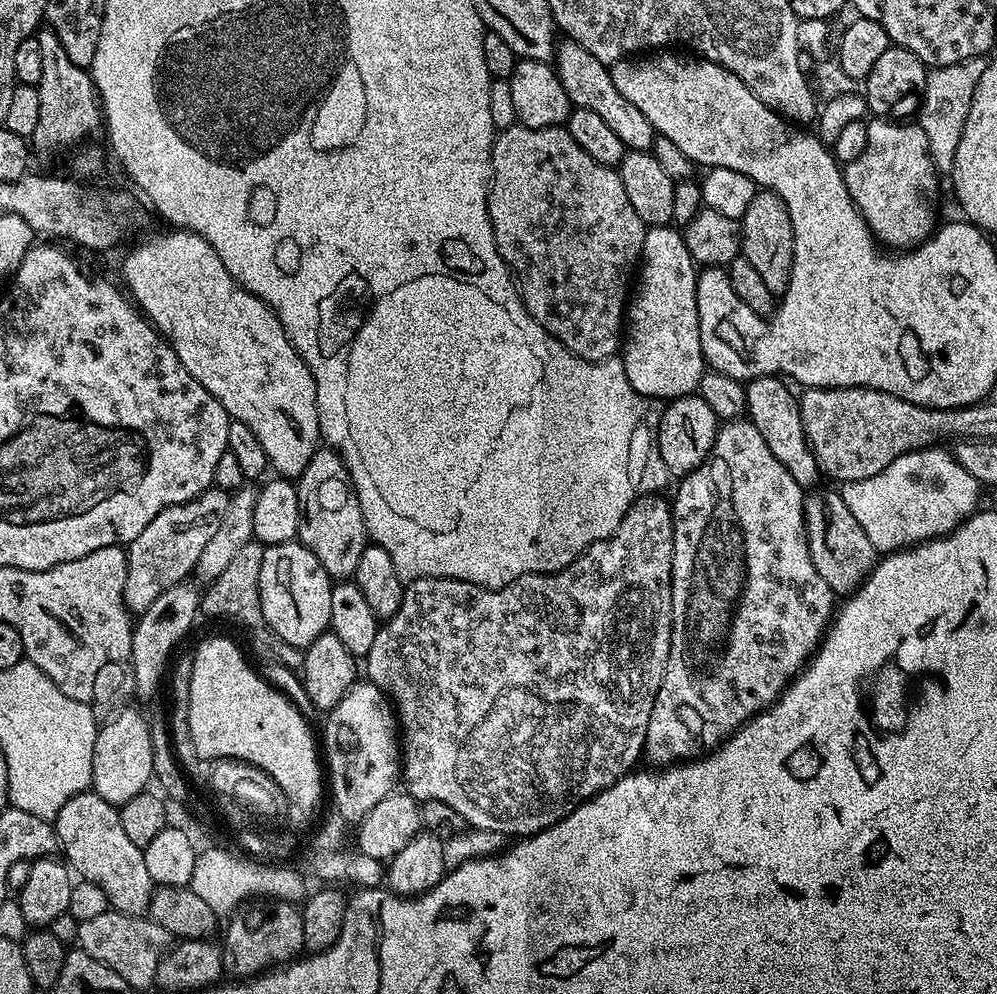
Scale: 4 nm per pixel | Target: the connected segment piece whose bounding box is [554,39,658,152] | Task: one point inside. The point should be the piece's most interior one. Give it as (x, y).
(587, 82)

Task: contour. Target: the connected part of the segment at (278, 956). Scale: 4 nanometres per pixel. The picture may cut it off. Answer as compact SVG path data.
M252 898L236 908L227 917L228 929L222 939L224 954L224 970L232 978L251 978L259 976L273 968L291 964L305 951L304 935L302 934L302 911L295 903L269 898Z

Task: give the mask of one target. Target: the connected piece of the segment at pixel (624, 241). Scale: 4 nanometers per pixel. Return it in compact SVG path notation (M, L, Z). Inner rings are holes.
M517 122L510 128L499 129L492 141L492 182L488 185L488 213L494 230L496 249L511 267L520 290L520 298L528 313L549 334L558 338L558 342L562 342L562 346L566 346L571 352L581 356L583 360L603 362L615 357L622 348L622 329L626 324L626 301L630 296L628 279L631 276L633 279L646 231L646 225L642 222L642 218L638 218L638 214L634 214L634 206L630 206L630 198L626 198L626 190L622 186L619 171L616 168L607 168L594 162L594 158L590 158L590 154L586 154L586 150L582 150L582 146L578 146L578 142L574 142L574 138L570 138L567 127L527 128L524 124Z

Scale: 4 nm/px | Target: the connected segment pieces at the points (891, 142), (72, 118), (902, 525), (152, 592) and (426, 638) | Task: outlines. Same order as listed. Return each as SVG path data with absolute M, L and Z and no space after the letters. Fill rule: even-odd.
M892 118L869 119L866 150L862 150L859 158L854 158L854 162L843 165L842 168L846 190L850 190L850 198L856 203L856 208L867 222L873 237L888 250L917 248L932 235L938 224L936 208L932 205L932 199L936 196L938 169L932 160L930 142L926 140L926 134L919 123L904 123L908 122L897 122Z
M44 26L35 33L35 37L42 50L42 78L38 85L42 107L38 114L38 130L34 130L30 144L40 153L54 147L56 143L64 144L67 140L92 136L99 128L101 131L102 105L100 95L96 93L96 84L92 81L91 71L70 62L62 42L58 42L58 34Z
M933 446L921 448L919 452L907 452L894 458L894 462L886 466L886 470L870 478L843 481L839 489L840 497L846 502L850 514L858 518L862 530L866 530L877 553L887 554L901 548L911 548L913 544L922 544L925 540L935 540L938 536L947 536L977 511L979 504L976 503L980 500L981 484L956 461L951 451L944 449L943 452L942 449L943 447Z
M213 486L185 504L170 506L159 512L150 526L146 526L146 530L142 530L142 534L127 545L124 600L133 613L145 612L163 592L170 590L170 586L185 583L195 573L196 563L198 558L202 558L206 542L210 542L210 537L218 531L222 518L226 518L229 499L229 493Z
M660 494L639 496L630 506L628 513L622 518L622 522L614 535L591 544L585 552L580 553L580 557L573 564L566 566L560 572L525 574L522 578L518 578L501 588L480 588L477 584L462 582L454 578L430 578L429 576L413 580L405 587L402 594L402 606L398 606L398 614L394 614L389 620L381 623L378 635L374 637L374 646L370 646L370 654L366 657L366 664L368 664L367 679L390 697L398 717L398 732L402 737L402 780L403 783L408 783L406 785L408 795L414 797L418 802L426 800L446 802L446 806L450 806L450 810L458 810L458 814L462 814L465 825L471 826L473 829L502 831L509 838L523 838L533 836L536 832L554 826L562 817L569 816L579 804L584 803L592 796L597 796L602 790L614 786L614 782L618 782L623 776L627 776L639 765L636 763L642 760L644 756L644 743L646 742L646 730L650 722L650 710L654 710L658 686L662 682L662 674L666 670L666 662L670 654L670 638L672 637L674 526L672 525L672 505L667 499L663 500L662 497L663 495Z

